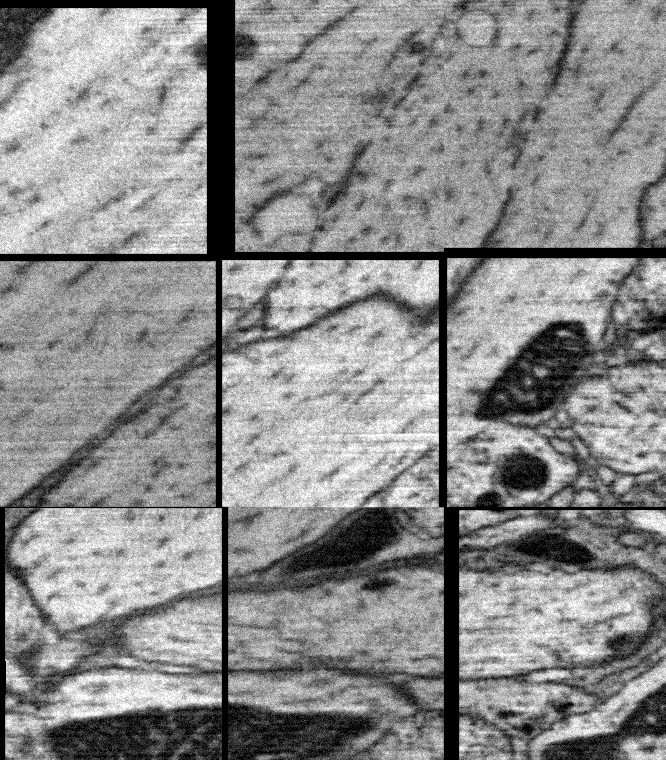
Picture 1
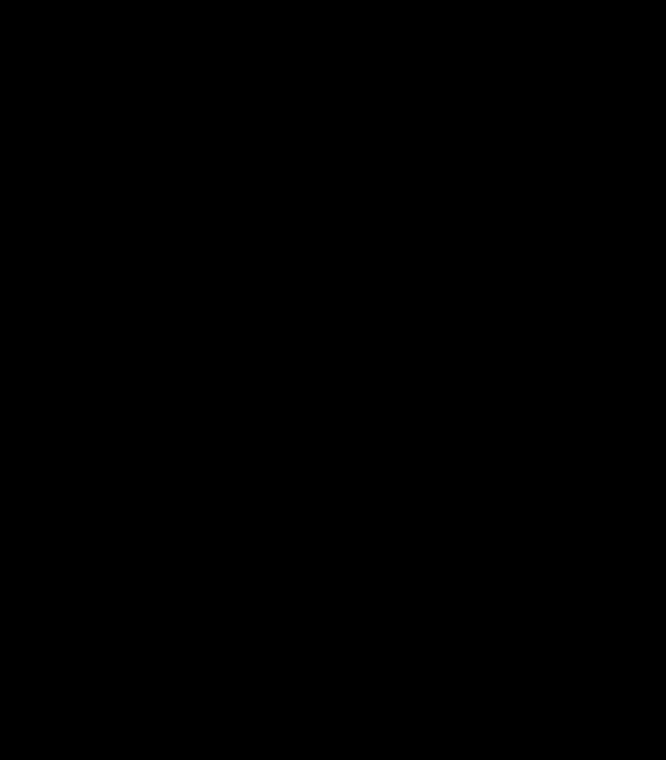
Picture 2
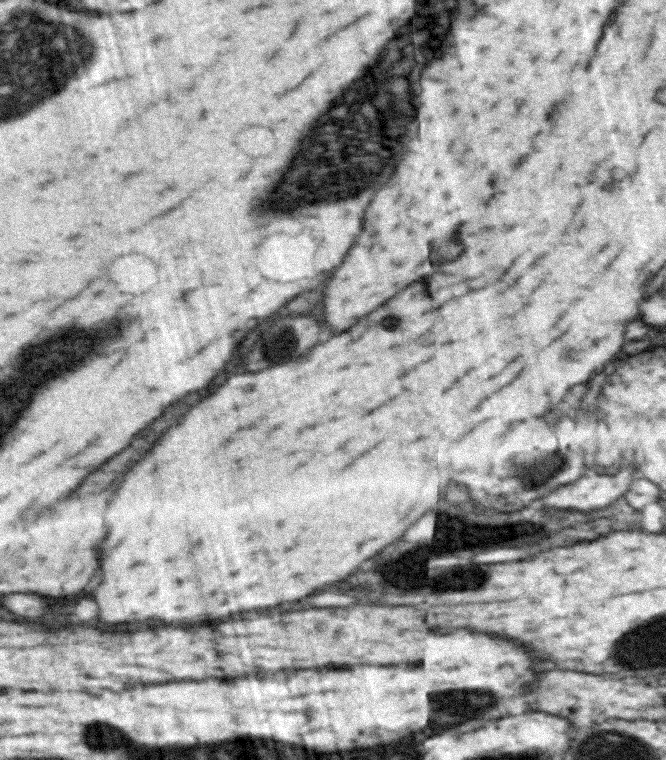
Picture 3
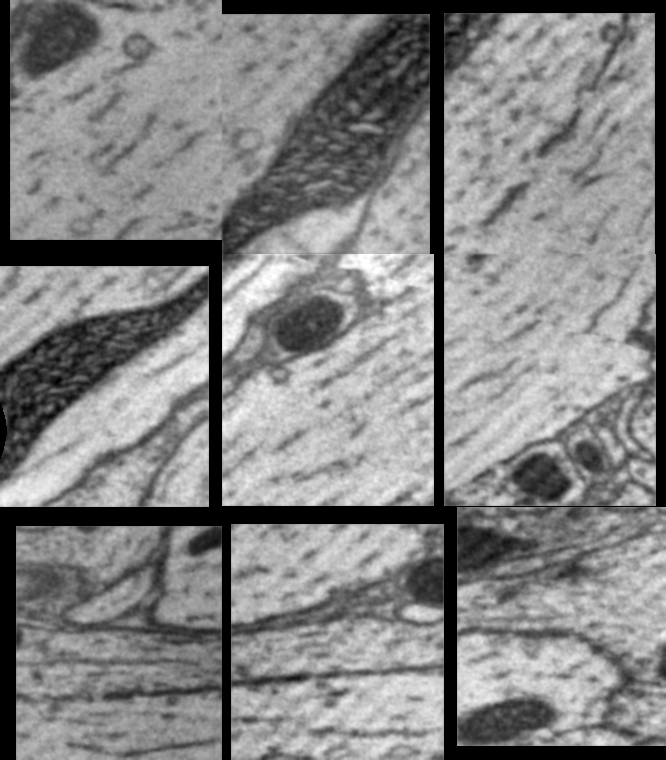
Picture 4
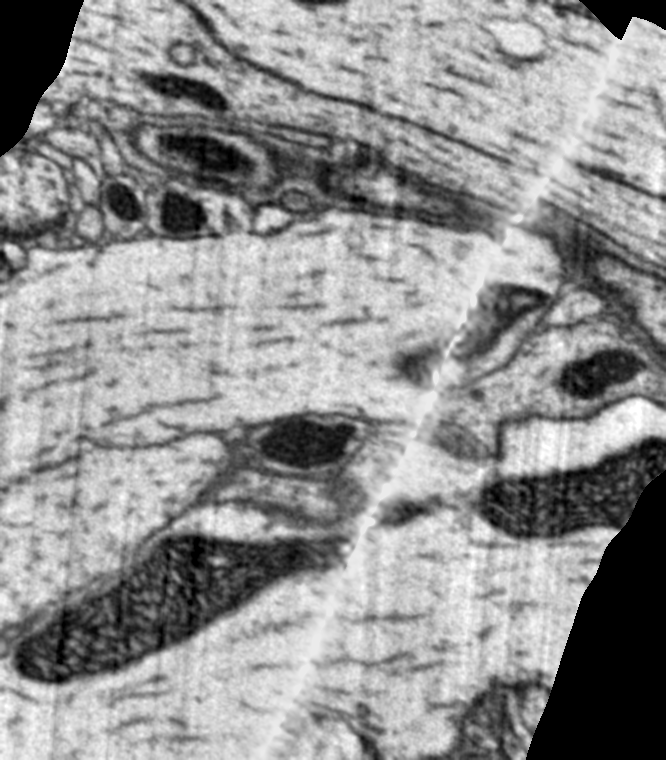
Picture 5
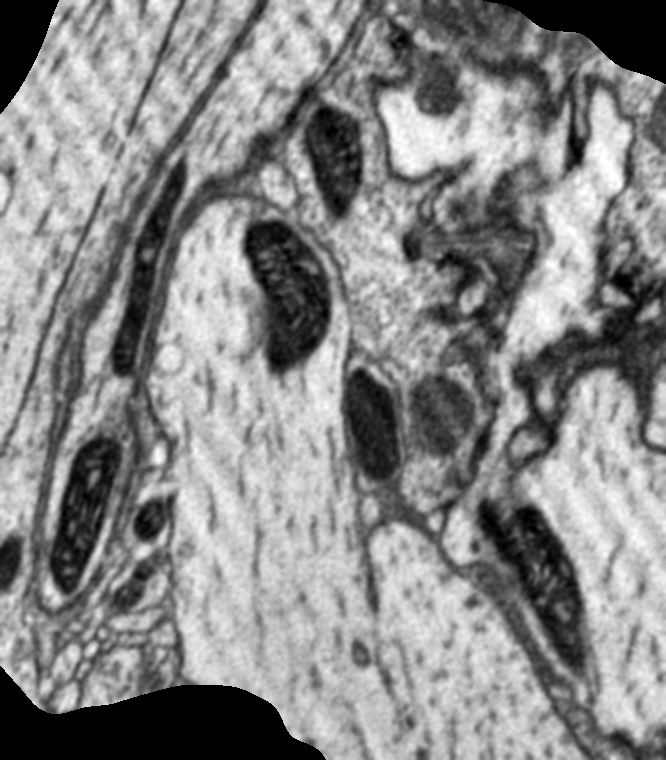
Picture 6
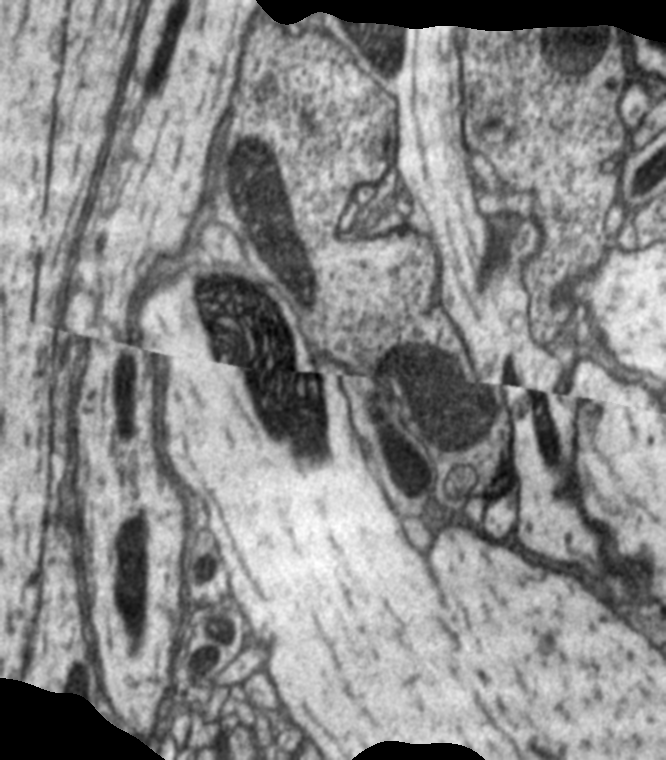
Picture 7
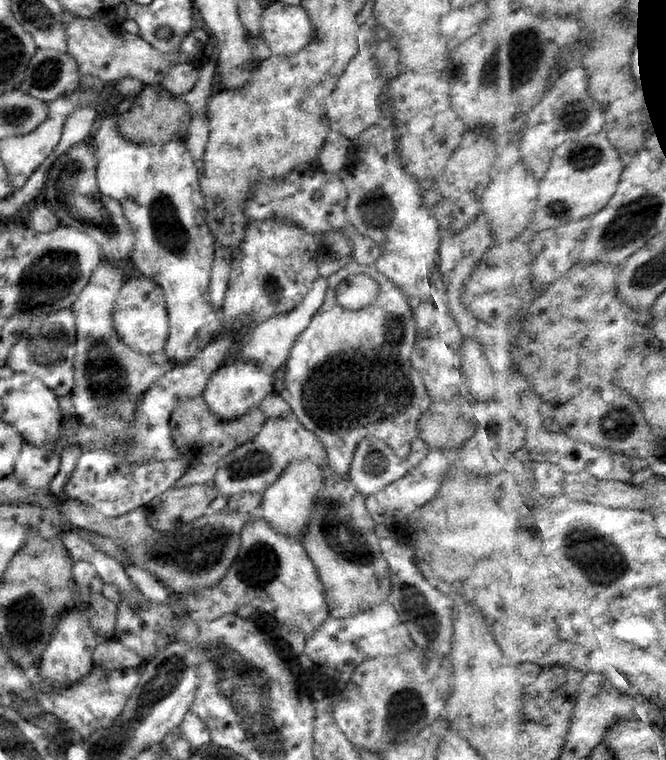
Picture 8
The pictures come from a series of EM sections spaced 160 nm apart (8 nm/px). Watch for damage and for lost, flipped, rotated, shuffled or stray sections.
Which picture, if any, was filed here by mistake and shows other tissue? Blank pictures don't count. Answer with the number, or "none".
8

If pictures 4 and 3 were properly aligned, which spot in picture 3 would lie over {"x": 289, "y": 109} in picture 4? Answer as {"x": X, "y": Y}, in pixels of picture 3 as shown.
{"x": 309, "y": 115}

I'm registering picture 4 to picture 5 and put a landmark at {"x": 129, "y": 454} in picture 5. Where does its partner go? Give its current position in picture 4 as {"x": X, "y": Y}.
{"x": 461, "y": 245}

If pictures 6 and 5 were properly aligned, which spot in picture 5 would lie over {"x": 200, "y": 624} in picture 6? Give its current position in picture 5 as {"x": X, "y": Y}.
{"x": 80, "y": 263}

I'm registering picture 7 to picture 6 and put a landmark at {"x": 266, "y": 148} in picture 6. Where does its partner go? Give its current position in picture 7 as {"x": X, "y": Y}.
{"x": 191, "y": 175}

